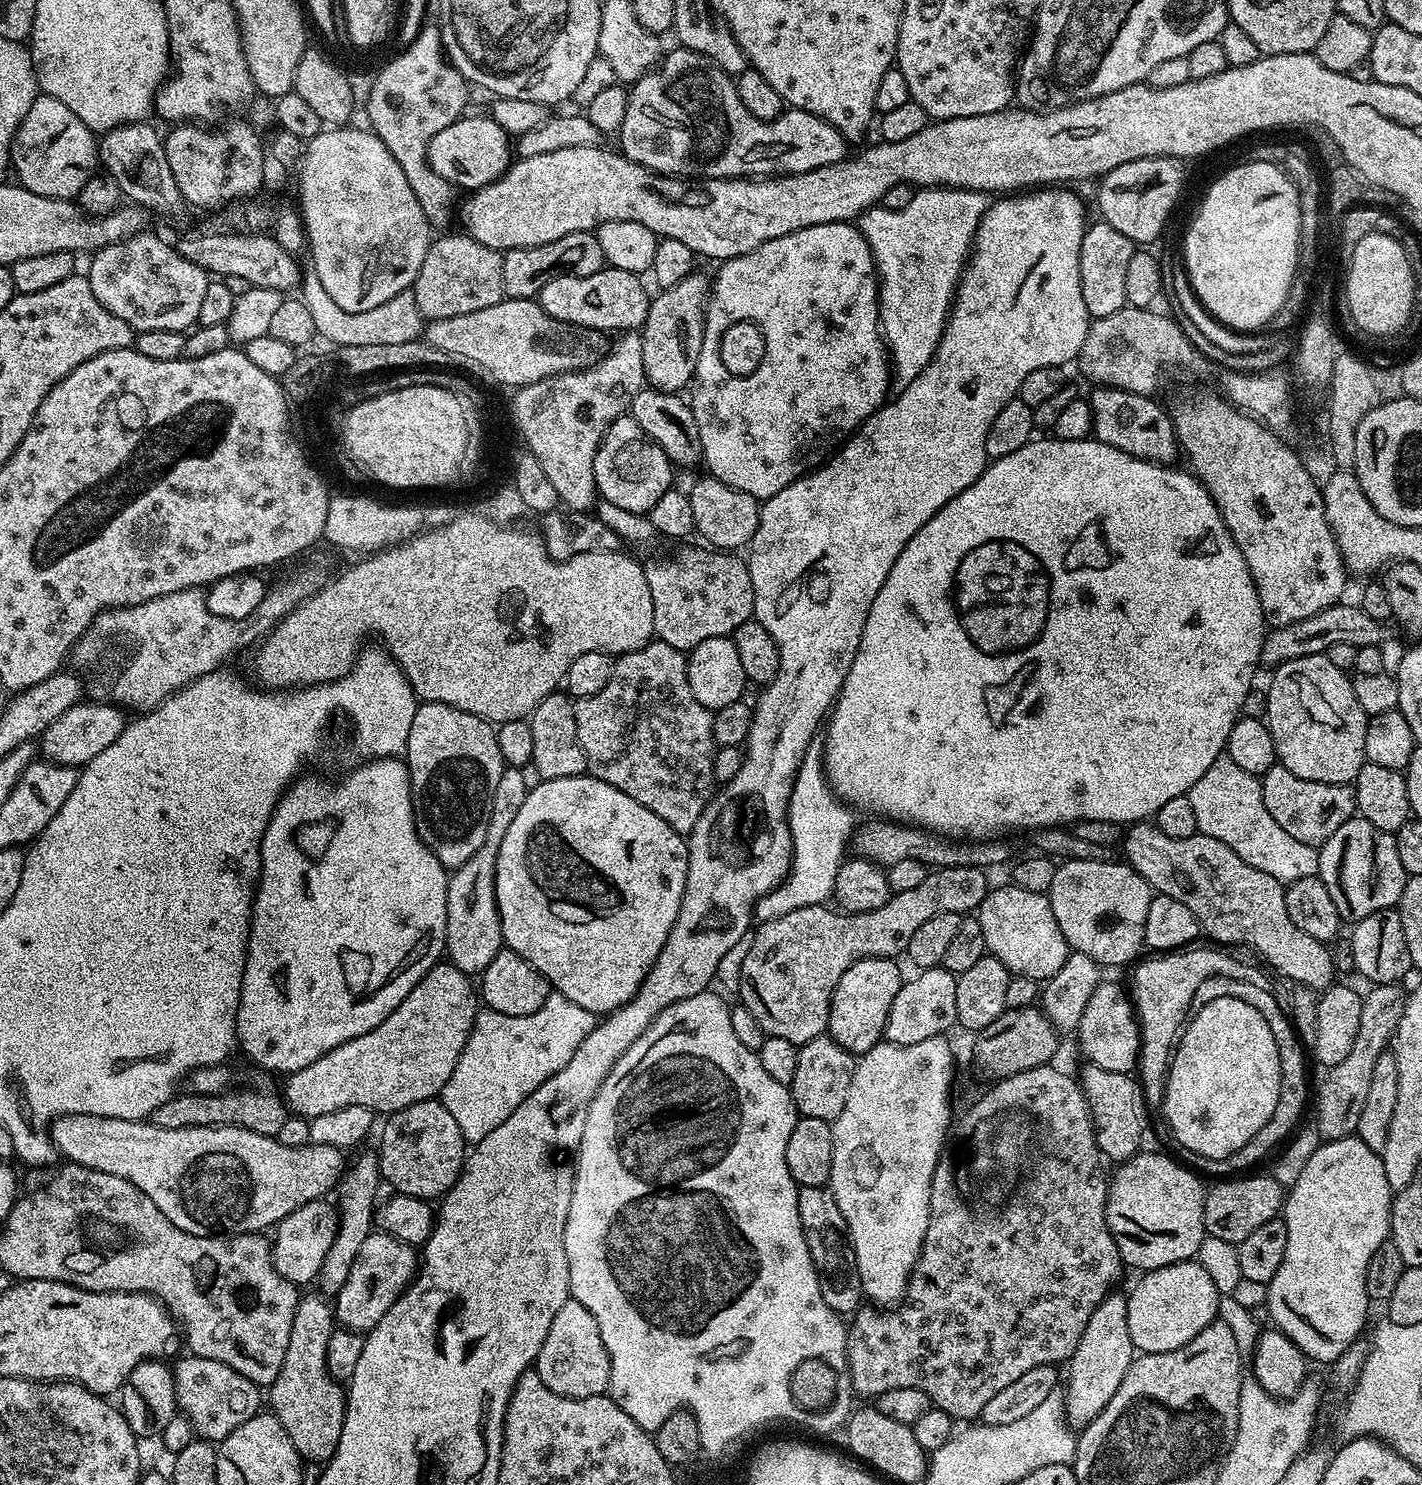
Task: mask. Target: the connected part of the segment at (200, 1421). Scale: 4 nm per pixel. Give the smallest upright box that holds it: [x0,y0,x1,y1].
[172,1354,261,1441]

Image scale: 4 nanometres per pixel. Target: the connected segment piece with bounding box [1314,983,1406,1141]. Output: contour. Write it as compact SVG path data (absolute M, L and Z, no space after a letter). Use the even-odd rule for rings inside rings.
M1399 983L1377 984L1369 987L1368 993L1363 993L1358 1038L1354 1038L1350 1054L1346 1054L1338 1066L1327 1069L1325 1076L1328 1077L1321 1082L1320 1093L1314 1096L1315 1104L1317 1100L1314 1127L1325 1141L1350 1136L1356 1131L1358 1118L1362 1118L1362 1106L1366 1106L1370 1078L1374 1078L1374 1062L1378 1062L1380 1055L1389 1051L1396 1035L1396 1023L1402 1018L1406 992L1400 987Z

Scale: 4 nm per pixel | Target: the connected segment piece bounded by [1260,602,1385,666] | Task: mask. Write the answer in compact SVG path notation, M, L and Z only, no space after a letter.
M1359 603L1332 604L1326 610L1314 614L1310 618L1302 618L1302 622L1294 622L1290 626L1281 628L1272 628L1264 637L1260 659L1265 665L1275 666L1290 662L1294 658L1327 653L1328 647L1334 646L1338 642L1347 642L1348 645L1355 648L1380 646L1385 643L1383 641L1384 628L1385 625L1381 621L1370 618L1370 614L1363 612Z

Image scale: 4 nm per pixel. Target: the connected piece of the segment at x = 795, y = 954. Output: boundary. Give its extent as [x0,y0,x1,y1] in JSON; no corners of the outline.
[739,866,990,1045]

